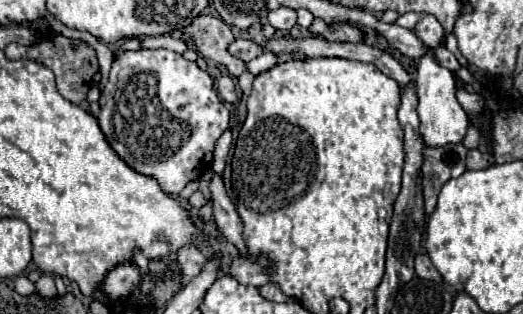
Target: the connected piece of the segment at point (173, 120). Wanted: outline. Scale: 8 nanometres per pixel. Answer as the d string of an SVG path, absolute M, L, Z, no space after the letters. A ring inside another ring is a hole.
M167 49L121 53L113 61L109 83L105 85L99 105L101 111L97 121L111 149L137 173L157 179L159 187L169 195L179 195L189 181L201 177L211 167L213 147L221 133L229 127L229 111L219 99L209 73L201 71L195 61L185 61L179 53L171 53ZM109 93L115 105L109 105Z

